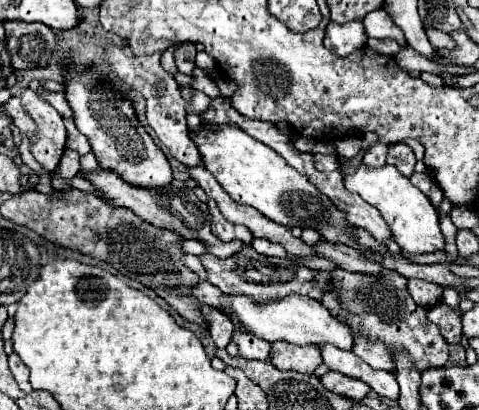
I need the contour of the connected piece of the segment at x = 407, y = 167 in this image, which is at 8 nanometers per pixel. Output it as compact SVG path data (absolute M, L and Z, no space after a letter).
M404 143L390 145L388 147L388 165L394 165L404 177L410 177L414 173L414 165L416 165L412 149Z

